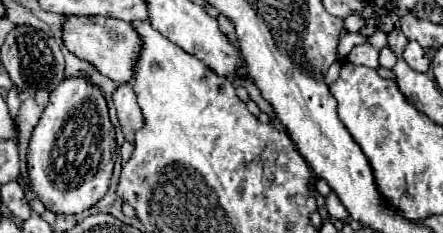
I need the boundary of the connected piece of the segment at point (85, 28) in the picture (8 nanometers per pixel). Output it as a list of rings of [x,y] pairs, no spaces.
[[[68,16],[62,24],[62,40],[76,58],[90,62],[116,86],[130,82],[130,78],[134,76],[132,68],[140,52],[140,36],[136,34],[130,22],[108,16]]]

